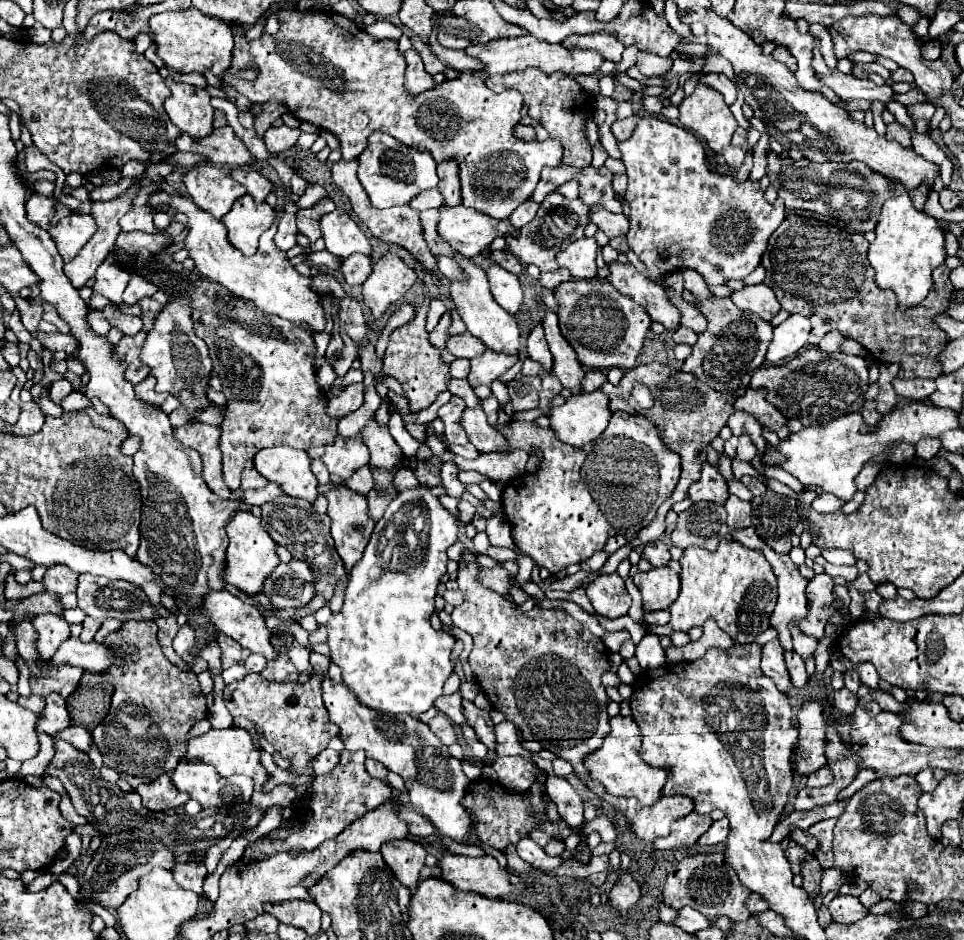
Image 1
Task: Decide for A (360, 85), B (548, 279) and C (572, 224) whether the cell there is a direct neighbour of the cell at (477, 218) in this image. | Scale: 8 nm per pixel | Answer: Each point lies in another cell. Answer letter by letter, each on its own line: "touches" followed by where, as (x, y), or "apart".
A: touches (483, 212)
B: apart
C: touches (511, 234)

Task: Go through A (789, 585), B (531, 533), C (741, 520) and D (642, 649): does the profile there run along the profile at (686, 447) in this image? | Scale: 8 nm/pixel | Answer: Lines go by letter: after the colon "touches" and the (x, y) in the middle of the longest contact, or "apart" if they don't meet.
A: apart
B: touches (680, 469)
C: apart
D: apart

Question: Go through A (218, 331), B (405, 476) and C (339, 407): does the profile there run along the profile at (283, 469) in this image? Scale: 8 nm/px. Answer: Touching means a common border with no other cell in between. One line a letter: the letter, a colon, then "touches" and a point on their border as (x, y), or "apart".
A: touches (274, 446)
B: apart
C: apart

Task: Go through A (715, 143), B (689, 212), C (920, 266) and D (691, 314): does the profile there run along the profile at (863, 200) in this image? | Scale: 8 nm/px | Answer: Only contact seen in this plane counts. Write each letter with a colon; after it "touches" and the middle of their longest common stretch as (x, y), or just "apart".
A: apart
B: touches (783, 201)
C: touches (883, 203)
D: apart

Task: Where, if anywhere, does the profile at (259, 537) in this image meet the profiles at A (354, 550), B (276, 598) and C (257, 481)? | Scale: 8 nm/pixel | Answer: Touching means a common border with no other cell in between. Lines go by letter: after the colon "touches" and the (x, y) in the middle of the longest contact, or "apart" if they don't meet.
A: apart
B: touches (268, 576)
C: apart

